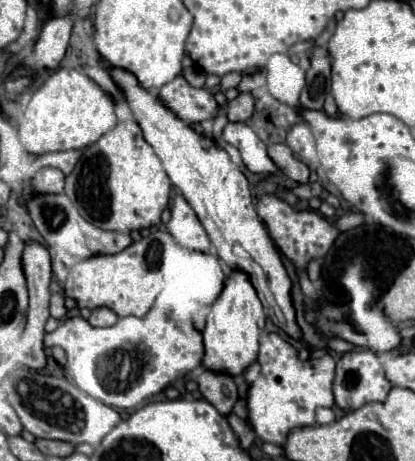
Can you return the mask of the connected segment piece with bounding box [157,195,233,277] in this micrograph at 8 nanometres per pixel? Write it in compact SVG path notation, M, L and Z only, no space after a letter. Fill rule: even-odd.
M180 195L174 197L172 217L170 217L170 221L168 221L164 230L157 231L168 231L176 239L176 243L182 245L182 247L186 247L186 249L192 249L196 253L210 253L210 255L214 255L218 259L218 263L220 263L220 267L222 267L222 271L224 271L226 277L232 272L233 269L230 269L218 257L218 253L216 253L216 249L212 245L210 237L206 235L206 231L200 225L194 209L188 205L188 201L184 201L184 197L180 197ZM225 269L228 269L228 273Z

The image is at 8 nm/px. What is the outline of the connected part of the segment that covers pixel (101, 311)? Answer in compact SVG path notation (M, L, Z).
M98 307L90 315L90 323L96 327L108 327L108 325L114 325L116 321L118 321L118 315L108 307Z

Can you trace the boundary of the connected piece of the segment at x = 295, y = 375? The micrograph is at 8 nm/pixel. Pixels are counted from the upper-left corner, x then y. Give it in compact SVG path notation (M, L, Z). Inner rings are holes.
M268 333L260 339L258 363L262 365L262 371L260 377L250 385L248 411L250 423L262 441L284 445L292 429L316 425L316 407L332 407L335 404L332 382L336 363L330 355L300 361L298 351L286 339L282 339L278 333Z

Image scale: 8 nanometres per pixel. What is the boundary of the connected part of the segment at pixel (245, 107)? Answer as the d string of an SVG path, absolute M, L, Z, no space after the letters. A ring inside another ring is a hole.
M240 93L234 101L228 103L226 113L228 113L230 121L246 121L246 119L250 119L252 113L254 113L254 99L252 99L252 95L250 93Z

